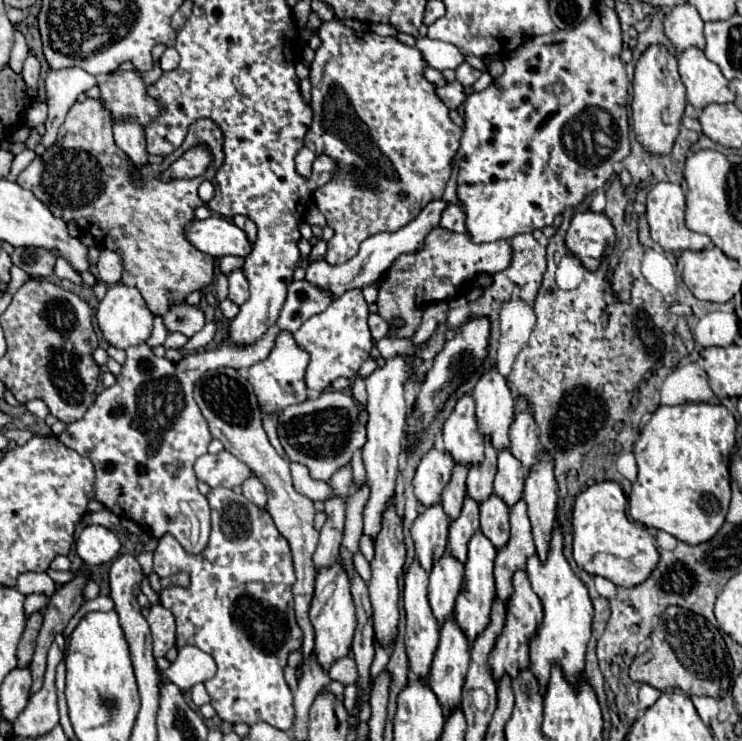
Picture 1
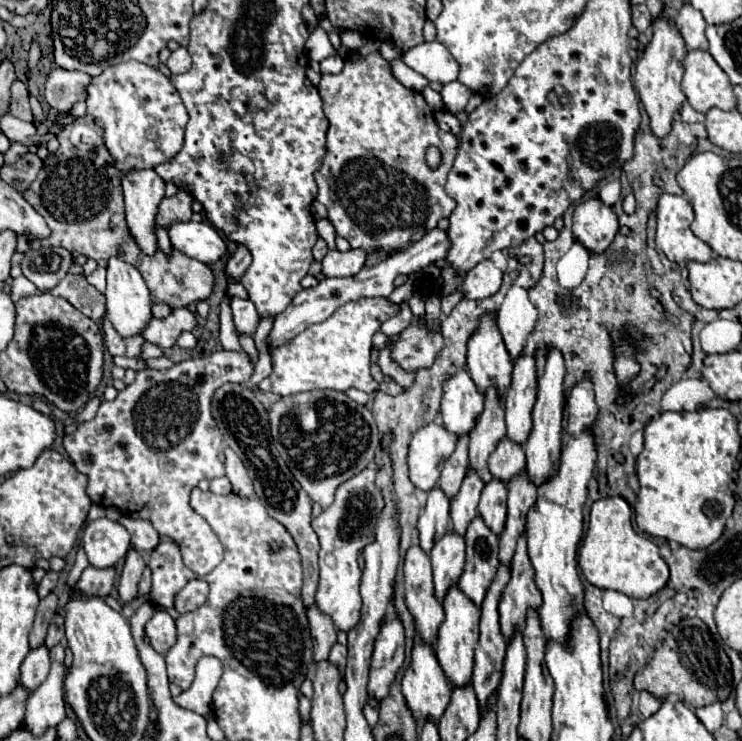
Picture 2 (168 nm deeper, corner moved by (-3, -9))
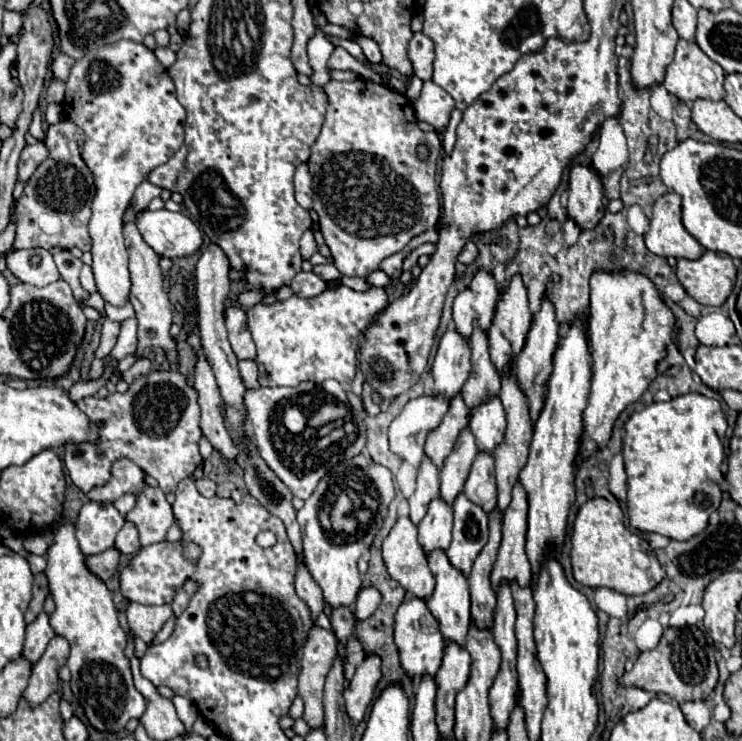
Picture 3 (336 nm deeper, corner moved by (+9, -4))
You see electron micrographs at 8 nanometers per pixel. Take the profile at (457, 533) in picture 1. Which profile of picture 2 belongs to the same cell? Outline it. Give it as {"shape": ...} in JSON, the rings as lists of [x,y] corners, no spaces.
{"shape":[[[470,469],[466,479],[462,481],[462,487],[458,495],[450,503],[450,519],[452,519],[452,531],[460,533],[464,537],[468,525],[472,523],[472,517],[478,515],[478,503],[480,503],[480,493],[484,489],[484,483],[480,477]]]}

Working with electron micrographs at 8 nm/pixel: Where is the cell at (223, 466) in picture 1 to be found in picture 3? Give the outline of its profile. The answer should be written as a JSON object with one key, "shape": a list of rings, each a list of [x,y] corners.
{"shape":[[[202,478],[202,480],[196,480],[196,488],[202,496],[206,498],[212,498],[216,494],[216,482],[212,482],[210,478]]]}

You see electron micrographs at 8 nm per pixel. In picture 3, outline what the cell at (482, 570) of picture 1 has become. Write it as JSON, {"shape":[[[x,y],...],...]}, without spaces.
{"shape":[[[458,494],[452,506],[454,530],[446,554],[450,562],[468,576],[476,556],[488,542],[488,514],[478,504],[472,504],[464,494]]]}

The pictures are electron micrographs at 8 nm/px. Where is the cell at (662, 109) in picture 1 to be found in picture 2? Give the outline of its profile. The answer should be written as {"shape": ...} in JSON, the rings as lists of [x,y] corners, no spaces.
{"shape":[[[658,17],[654,21],[654,35],[648,43],[648,47],[644,49],[642,59],[636,65],[636,75],[634,75],[634,87],[640,95],[640,101],[650,117],[650,129],[652,133],[656,133],[656,137],[666,137],[672,131],[672,121],[676,117],[676,113],[680,111],[682,103],[686,101],[680,83],[682,83],[682,61],[686,57],[686,45],[678,33],[676,27],[672,27],[668,23],[668,19]]]}

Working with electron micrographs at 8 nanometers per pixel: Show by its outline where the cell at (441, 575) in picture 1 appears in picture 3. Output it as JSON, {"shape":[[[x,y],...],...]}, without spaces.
{"shape":[[[440,496],[430,502],[426,516],[418,524],[418,540],[428,554],[434,548],[448,548],[452,540],[452,506]]]}

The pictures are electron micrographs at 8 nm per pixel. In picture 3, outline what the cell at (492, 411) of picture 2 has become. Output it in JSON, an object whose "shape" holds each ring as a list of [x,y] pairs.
{"shape":[[[474,324],[474,332],[470,336],[470,348],[472,348],[472,358],[470,358],[472,372],[462,388],[462,394],[466,406],[474,408],[488,396],[500,392],[500,374],[490,360],[488,332],[482,330],[478,324]]]}

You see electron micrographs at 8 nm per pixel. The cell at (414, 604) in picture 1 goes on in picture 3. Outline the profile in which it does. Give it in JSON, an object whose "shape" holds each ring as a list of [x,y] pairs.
{"shape":[[[402,516],[396,520],[394,528],[390,530],[390,534],[384,538],[382,542],[382,558],[384,564],[388,568],[388,574],[402,584],[404,590],[412,592],[418,598],[428,598],[434,590],[434,576],[428,568],[428,558],[424,548],[418,542],[418,528],[412,524],[412,520],[408,516]]]}

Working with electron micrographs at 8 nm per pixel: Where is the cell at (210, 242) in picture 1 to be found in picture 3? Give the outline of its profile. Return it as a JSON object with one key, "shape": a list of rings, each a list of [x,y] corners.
{"shape":[[[144,210],[136,218],[144,242],[160,256],[178,258],[194,254],[202,246],[198,226],[182,212]]]}

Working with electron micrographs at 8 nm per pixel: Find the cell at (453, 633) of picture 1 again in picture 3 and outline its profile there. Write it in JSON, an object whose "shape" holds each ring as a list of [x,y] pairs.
{"shape":[[[432,550],[428,556],[428,564],[432,574],[436,576],[436,586],[432,596],[426,600],[430,612],[436,616],[436,620],[440,622],[440,630],[444,634],[446,640],[454,640],[460,646],[464,646],[466,642],[466,632],[470,626],[470,588],[468,588],[468,578],[450,564],[448,556],[444,550]]]}

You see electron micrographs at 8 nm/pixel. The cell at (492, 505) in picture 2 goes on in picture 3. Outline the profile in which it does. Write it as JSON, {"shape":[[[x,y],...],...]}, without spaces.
{"shape":[[[478,452],[472,462],[468,480],[464,484],[464,494],[474,504],[490,512],[496,506],[496,480],[494,480],[494,460],[490,452]]]}

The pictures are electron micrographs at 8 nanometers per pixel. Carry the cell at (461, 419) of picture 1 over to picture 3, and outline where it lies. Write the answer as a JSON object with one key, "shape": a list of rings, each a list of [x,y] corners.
{"shape":[[[448,328],[440,338],[438,352],[432,364],[434,374],[434,394],[444,394],[452,400],[468,380],[470,372],[470,344],[468,340],[456,330]]]}

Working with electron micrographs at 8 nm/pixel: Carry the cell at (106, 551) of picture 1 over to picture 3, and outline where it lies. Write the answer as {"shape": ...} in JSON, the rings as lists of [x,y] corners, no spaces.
{"shape":[[[88,502],[82,506],[76,524],[76,540],[80,550],[90,556],[104,552],[114,546],[114,538],[124,526],[124,516],[116,510],[112,502],[96,504]]]}

